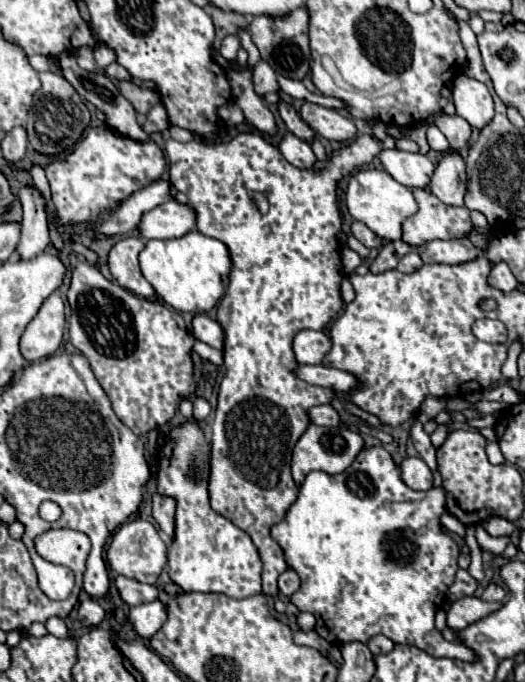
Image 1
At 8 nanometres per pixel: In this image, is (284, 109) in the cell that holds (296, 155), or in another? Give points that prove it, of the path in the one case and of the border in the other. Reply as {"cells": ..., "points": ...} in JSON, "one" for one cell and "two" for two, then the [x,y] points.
{"cells":"two","points":[[288,132],[295,135],[295,137],[298,137],[299,139],[302,139],[303,141],[310,143],[311,145]]}

